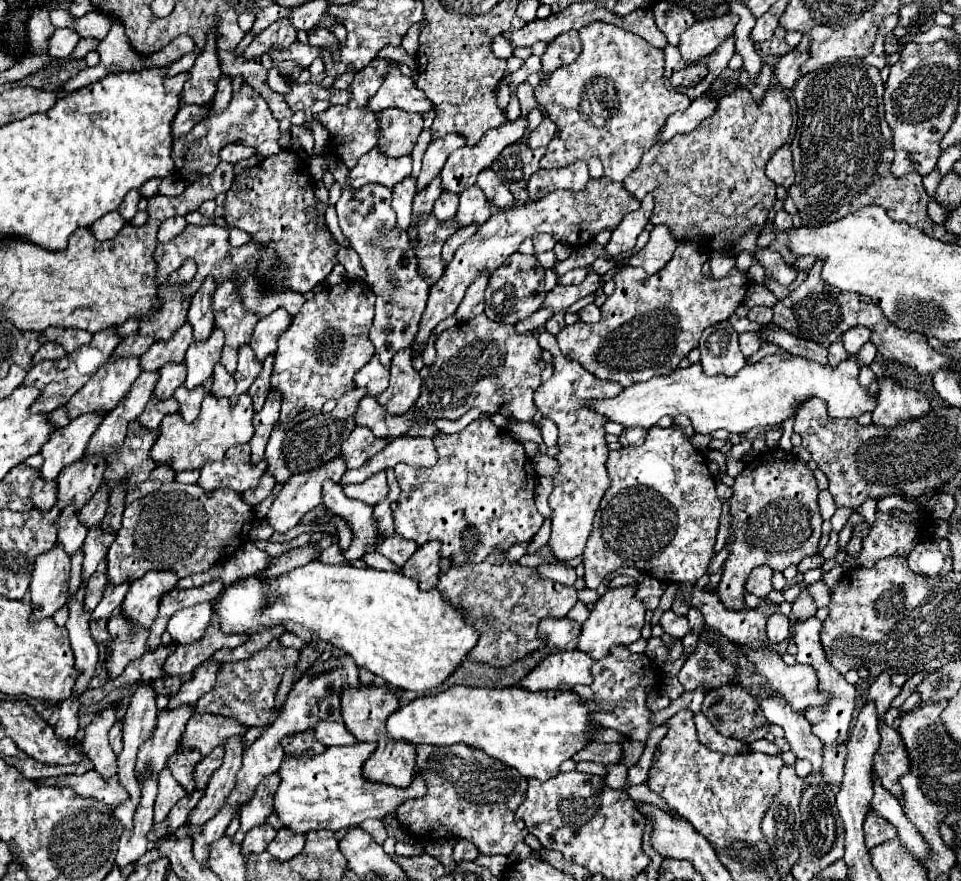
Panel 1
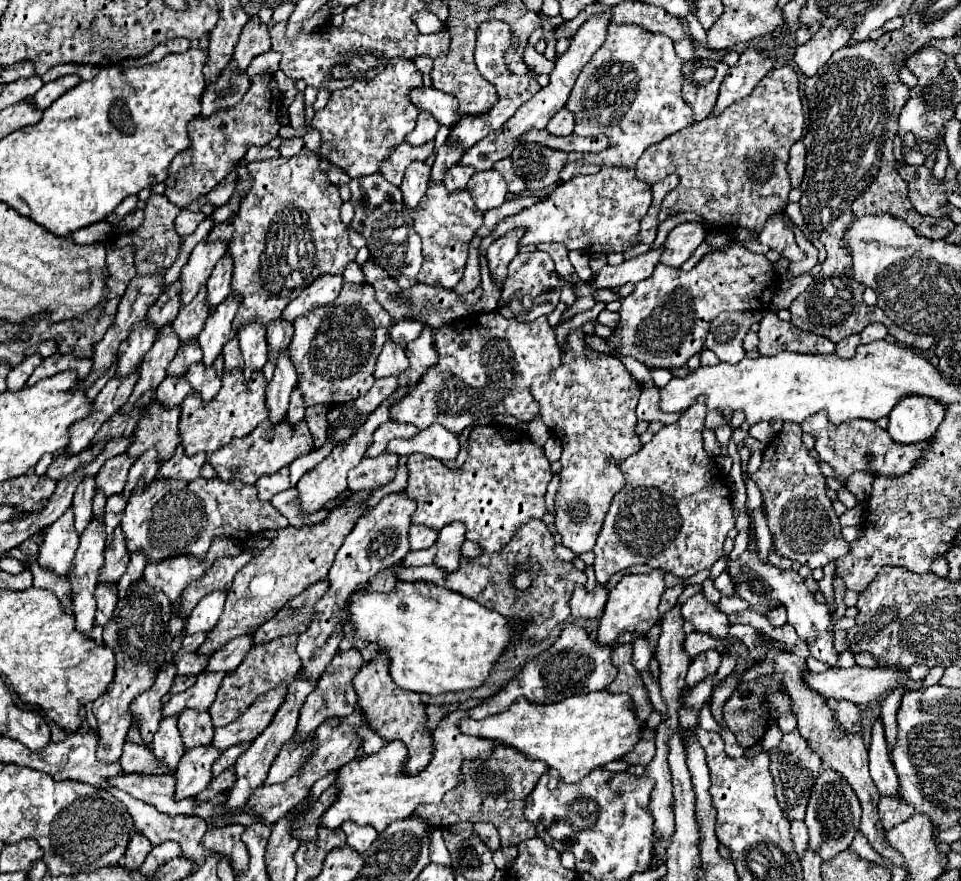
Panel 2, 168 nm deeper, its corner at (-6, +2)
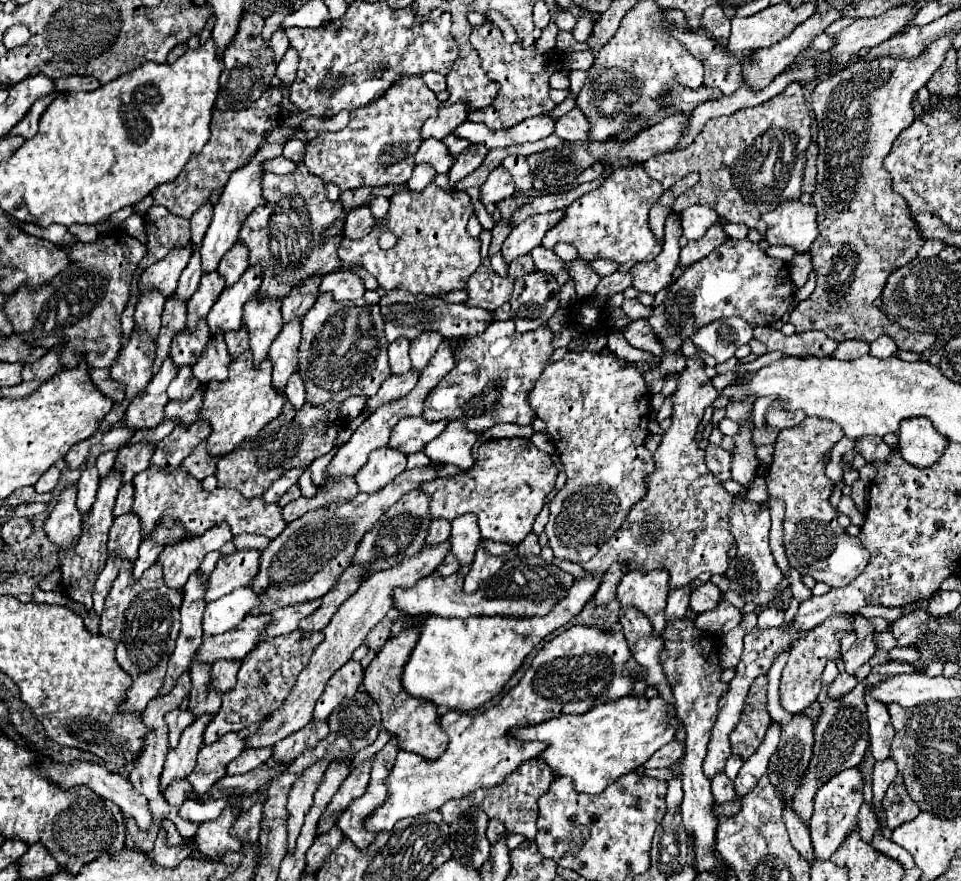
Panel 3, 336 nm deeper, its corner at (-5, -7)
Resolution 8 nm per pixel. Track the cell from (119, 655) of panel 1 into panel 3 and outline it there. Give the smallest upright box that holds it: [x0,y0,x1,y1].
[99,560,183,712]

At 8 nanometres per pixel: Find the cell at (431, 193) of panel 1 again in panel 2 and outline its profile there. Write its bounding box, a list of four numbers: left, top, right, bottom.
[430,143,462,185]

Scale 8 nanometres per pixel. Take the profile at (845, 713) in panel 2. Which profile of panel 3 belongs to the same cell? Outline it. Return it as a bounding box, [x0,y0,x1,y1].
[829,674,857,696]

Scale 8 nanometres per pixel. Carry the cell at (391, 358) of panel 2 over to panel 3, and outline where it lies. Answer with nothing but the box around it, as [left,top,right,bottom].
[389,338,411,374]

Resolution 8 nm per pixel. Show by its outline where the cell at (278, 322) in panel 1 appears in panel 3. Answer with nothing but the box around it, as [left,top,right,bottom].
[319,270,365,300]

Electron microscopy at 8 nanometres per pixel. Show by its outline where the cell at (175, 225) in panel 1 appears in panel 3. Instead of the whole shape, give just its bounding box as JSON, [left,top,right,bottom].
[191,202,213,248]

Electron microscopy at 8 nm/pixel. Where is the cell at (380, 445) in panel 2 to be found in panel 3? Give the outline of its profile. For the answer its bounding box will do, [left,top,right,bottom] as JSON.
[389,416,449,454]

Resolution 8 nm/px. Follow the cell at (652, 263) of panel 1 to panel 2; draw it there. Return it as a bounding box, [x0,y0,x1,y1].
[660,223,706,267]

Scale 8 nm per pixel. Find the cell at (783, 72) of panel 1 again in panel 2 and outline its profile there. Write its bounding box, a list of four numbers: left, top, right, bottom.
[794,27,850,77]

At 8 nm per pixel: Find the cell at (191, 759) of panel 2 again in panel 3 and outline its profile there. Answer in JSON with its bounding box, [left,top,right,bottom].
[189,722,259,796]

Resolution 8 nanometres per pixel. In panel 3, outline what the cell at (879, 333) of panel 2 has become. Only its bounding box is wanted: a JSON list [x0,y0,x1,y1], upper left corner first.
[871,336,897,358]

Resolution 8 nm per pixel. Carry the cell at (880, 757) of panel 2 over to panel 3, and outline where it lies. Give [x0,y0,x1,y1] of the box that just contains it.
[865,696,893,760]

